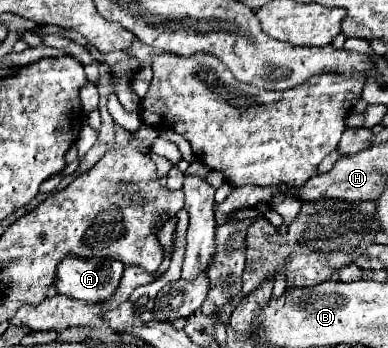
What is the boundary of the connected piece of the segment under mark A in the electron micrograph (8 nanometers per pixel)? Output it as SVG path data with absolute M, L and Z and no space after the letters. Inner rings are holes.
M63 259L53 285L71 299L97 303L117 289L123 267L117 259Z

